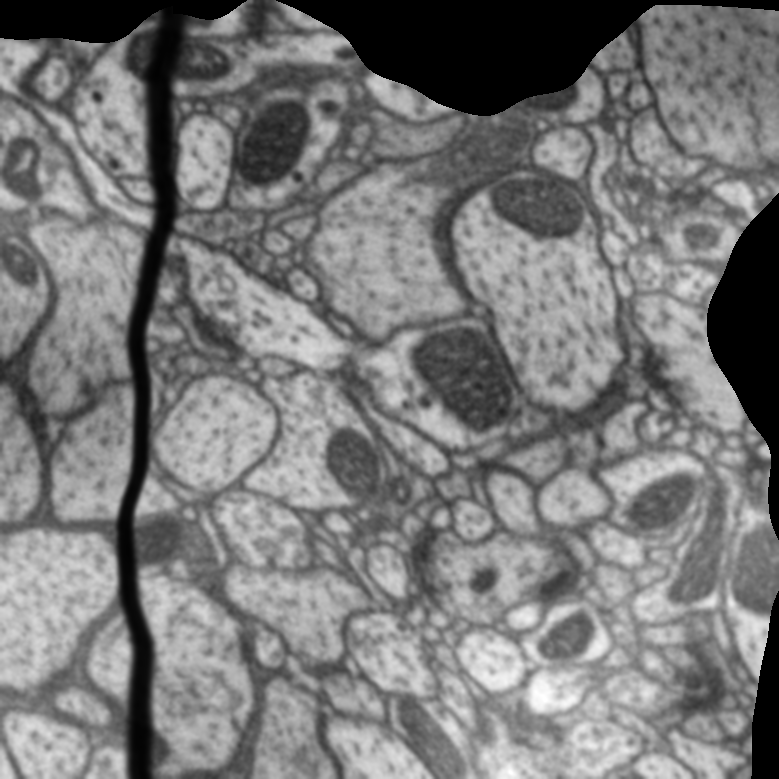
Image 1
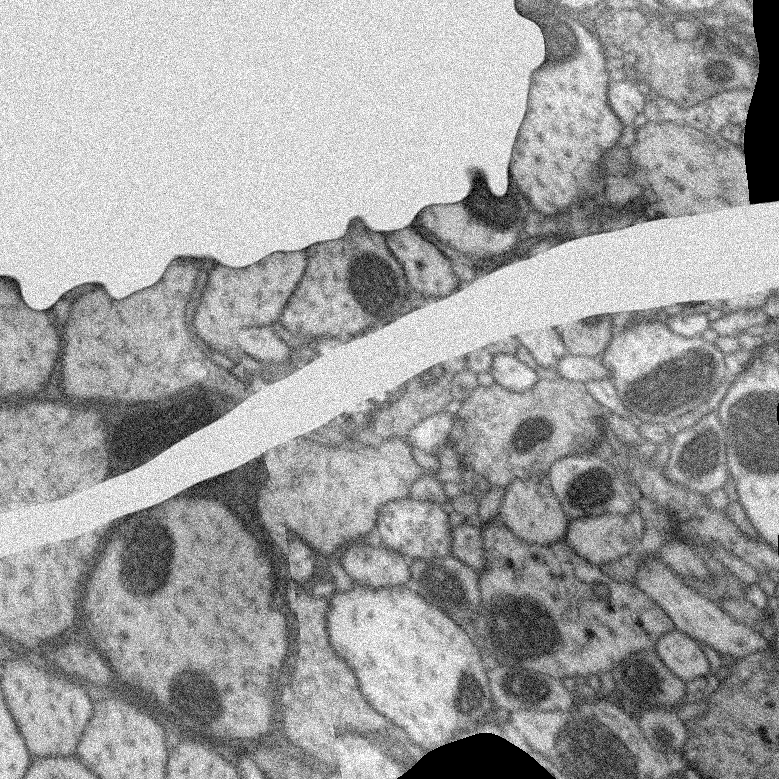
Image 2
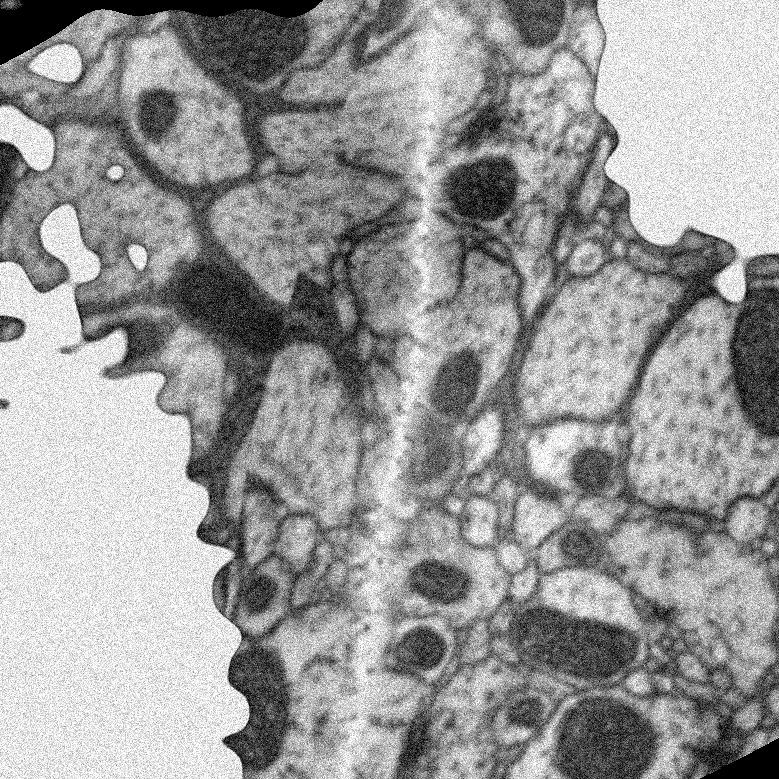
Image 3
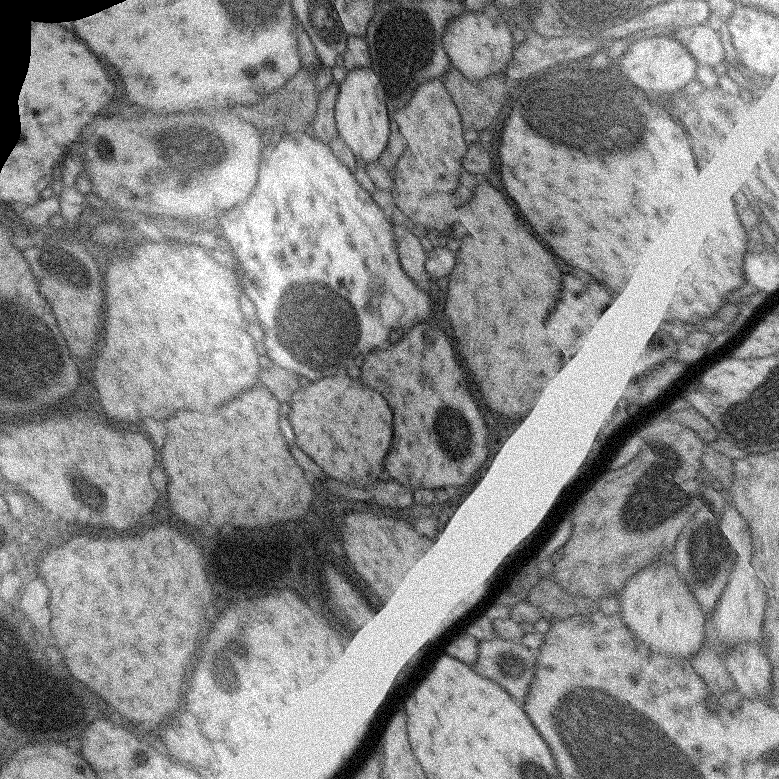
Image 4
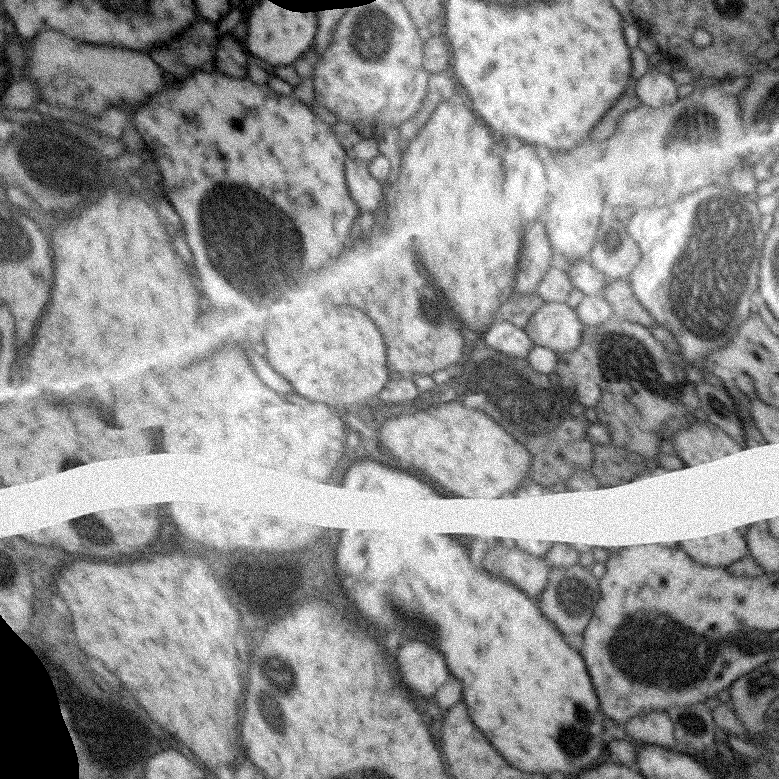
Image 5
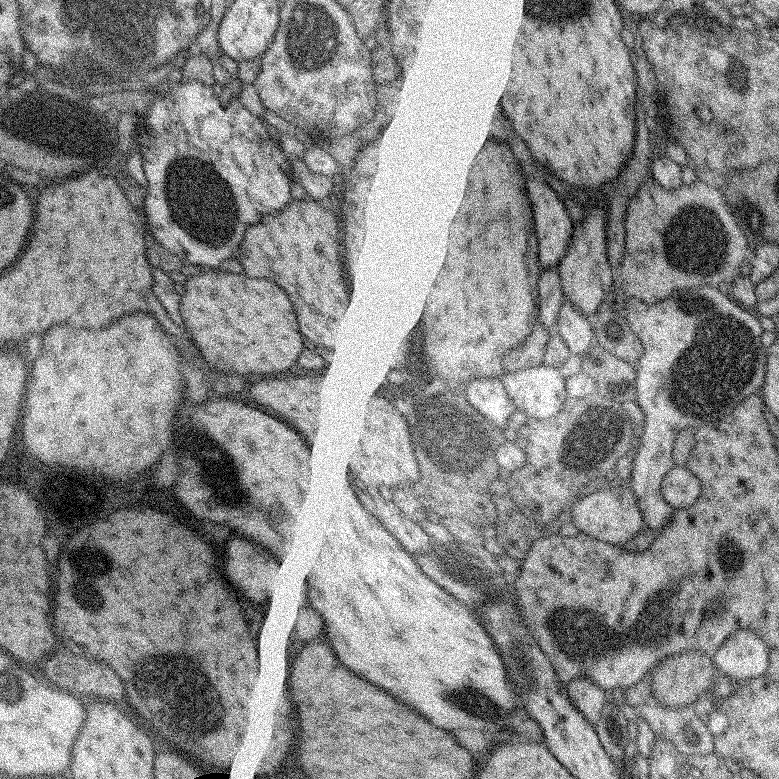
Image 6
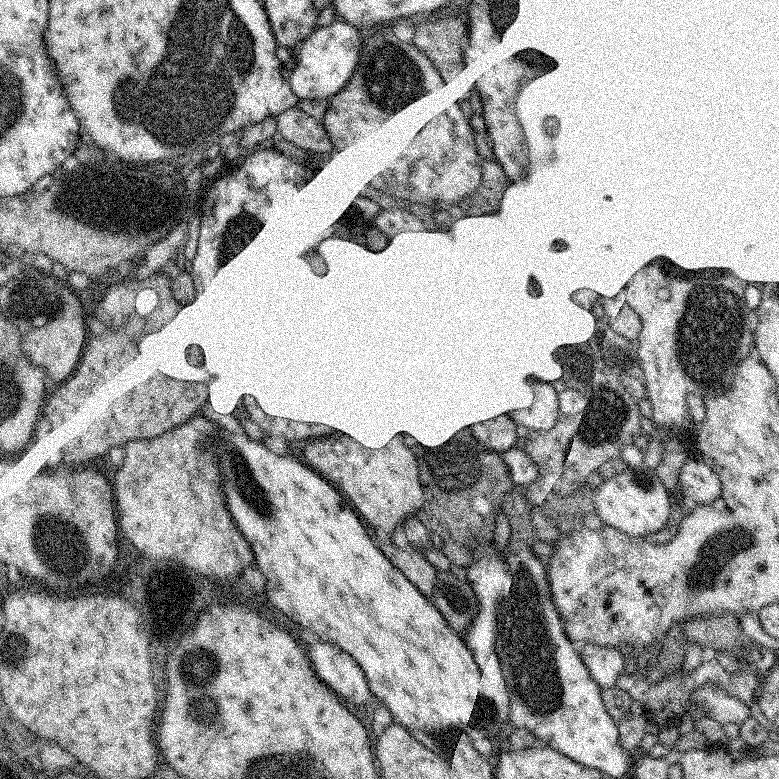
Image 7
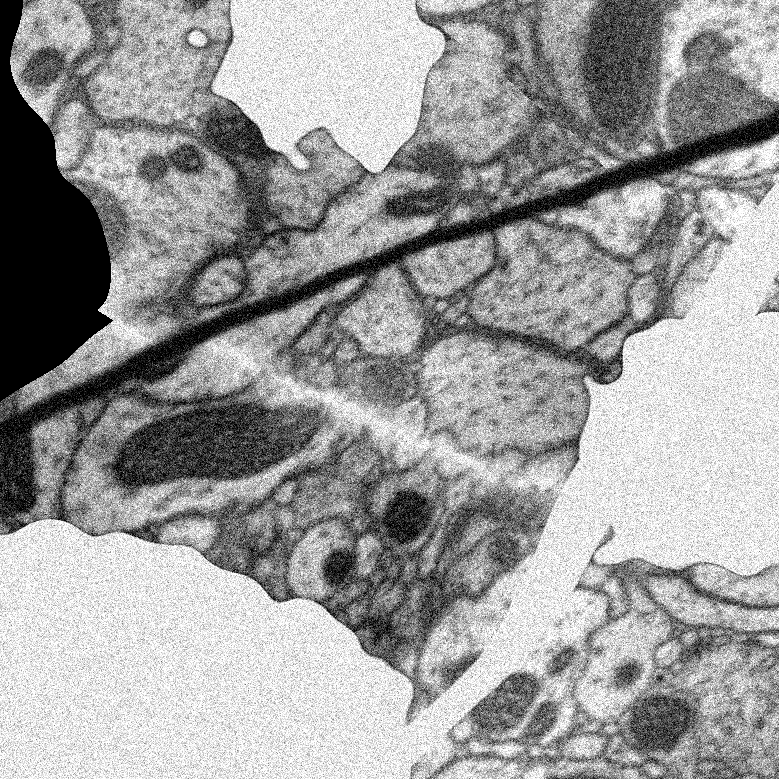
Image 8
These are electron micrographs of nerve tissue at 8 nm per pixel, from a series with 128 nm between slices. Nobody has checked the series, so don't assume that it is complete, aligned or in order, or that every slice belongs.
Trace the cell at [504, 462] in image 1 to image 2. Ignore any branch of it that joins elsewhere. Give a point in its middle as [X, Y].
[586, 329]

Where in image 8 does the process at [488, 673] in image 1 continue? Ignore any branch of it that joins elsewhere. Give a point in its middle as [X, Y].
[321, 561]

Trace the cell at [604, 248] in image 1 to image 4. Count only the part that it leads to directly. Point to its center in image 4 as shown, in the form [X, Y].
[768, 275]

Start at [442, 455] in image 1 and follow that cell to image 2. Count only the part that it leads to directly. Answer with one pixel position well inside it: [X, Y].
[428, 272]

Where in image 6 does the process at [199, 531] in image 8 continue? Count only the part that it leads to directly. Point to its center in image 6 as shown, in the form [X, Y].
[586, 696]

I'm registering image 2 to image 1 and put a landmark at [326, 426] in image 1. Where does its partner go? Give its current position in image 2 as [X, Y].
[355, 257]

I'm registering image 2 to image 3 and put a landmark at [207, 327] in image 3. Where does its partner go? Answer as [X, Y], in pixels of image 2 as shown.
[170, 516]

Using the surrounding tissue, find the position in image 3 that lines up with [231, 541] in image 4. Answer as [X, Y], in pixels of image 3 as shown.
[202, 282]

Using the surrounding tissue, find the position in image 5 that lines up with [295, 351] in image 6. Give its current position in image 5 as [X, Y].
[377, 382]

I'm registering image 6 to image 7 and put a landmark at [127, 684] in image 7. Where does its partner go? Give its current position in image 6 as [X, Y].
[25, 582]

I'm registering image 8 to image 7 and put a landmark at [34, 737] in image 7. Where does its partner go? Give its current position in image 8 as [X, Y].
[139, 11]

